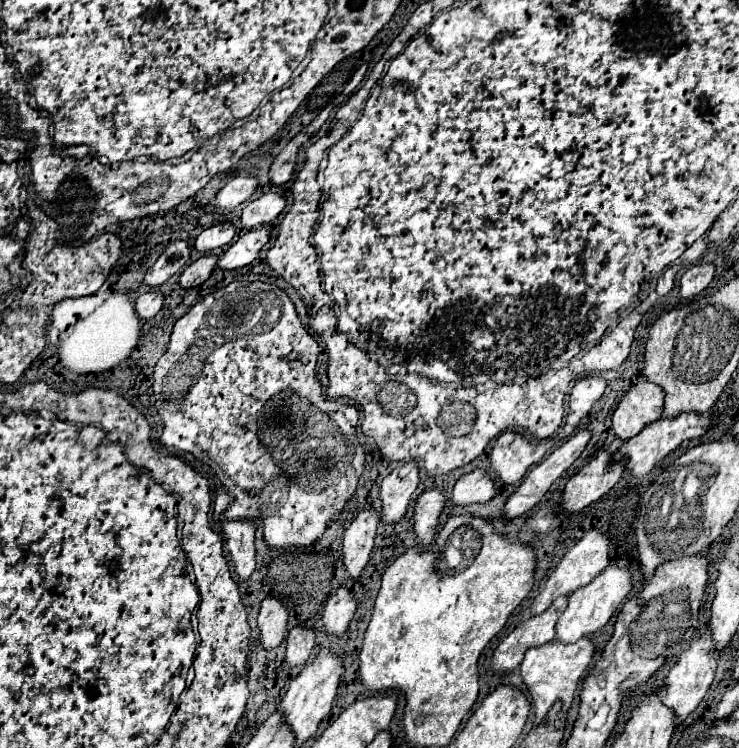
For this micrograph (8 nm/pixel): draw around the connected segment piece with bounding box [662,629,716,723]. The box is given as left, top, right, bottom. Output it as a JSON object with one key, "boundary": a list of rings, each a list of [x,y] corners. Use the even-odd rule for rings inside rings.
{"boundary":[[[706,629],[698,641],[694,641],[676,661],[676,665],[670,669],[668,679],[666,679],[666,693],[662,693],[662,703],[668,705],[670,709],[676,711],[676,721],[682,723],[688,713],[696,709],[696,705],[702,701],[706,695],[708,687],[712,685],[716,671],[716,649],[712,645],[712,633]]]}

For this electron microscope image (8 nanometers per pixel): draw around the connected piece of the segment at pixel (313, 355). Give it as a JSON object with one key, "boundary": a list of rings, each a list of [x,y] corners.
{"boundary":[[[262,281],[250,283],[230,283],[214,293],[206,295],[198,301],[184,317],[180,317],[170,335],[170,345],[166,353],[158,359],[154,369],[154,397],[158,415],[164,421],[164,431],[160,435],[160,443],[166,447],[174,447],[178,451],[190,451],[196,459],[216,469],[218,479],[222,481],[226,493],[232,497],[228,509],[224,511],[226,519],[262,519],[264,523],[264,541],[272,549],[284,547],[310,547],[324,535],[328,523],[336,519],[342,509],[350,503],[356,493],[358,479],[364,471],[364,451],[360,451],[360,443],[356,437],[358,427],[358,411],[354,405],[344,405],[334,399],[322,397],[322,387],[314,375],[314,365],[318,359],[320,347],[316,339],[302,327],[294,303],[288,295],[276,285],[262,285]]]}

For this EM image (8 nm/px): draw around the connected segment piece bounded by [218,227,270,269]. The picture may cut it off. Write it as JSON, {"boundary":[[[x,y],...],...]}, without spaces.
{"boundary":[[[264,227],[244,233],[234,245],[228,247],[224,257],[218,259],[218,267],[220,269],[240,269],[244,265],[250,265],[258,257],[258,253],[264,247],[264,243],[268,241],[268,237],[270,237],[270,233]]]}

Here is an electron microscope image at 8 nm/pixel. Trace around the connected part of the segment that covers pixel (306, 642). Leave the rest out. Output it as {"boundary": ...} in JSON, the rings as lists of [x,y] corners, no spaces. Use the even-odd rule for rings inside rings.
{"boundary":[[[306,627],[290,629],[286,637],[286,665],[302,667],[314,649],[314,631]]]}

